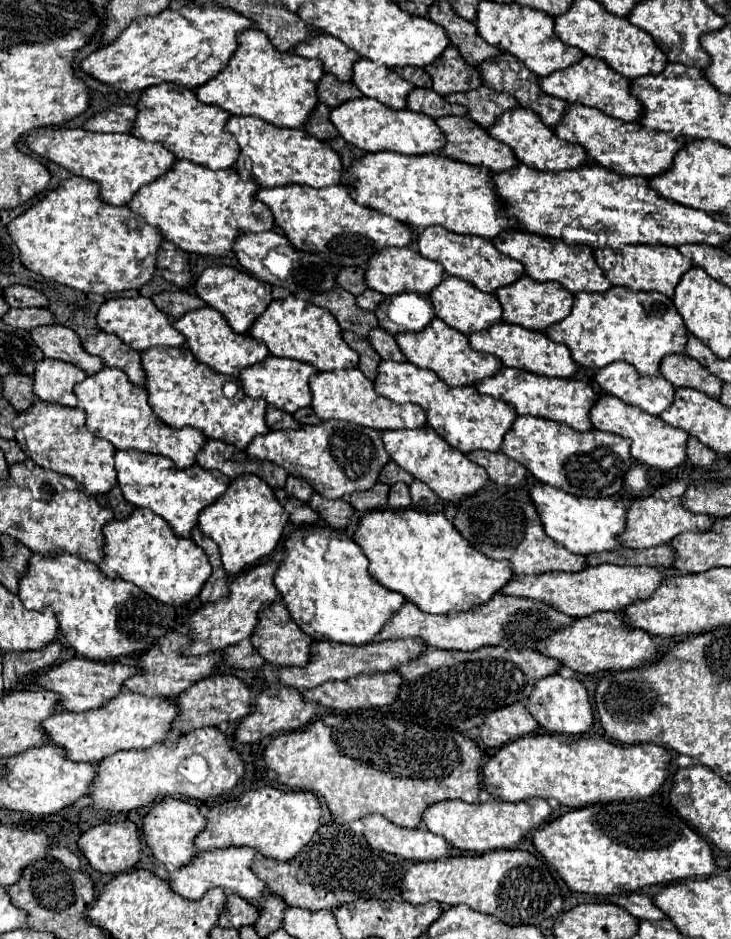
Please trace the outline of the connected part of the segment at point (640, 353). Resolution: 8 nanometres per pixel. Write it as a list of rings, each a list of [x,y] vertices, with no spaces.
[[[610,287],[604,293],[578,293],[574,295],[574,305],[572,313],[558,321],[554,327],[546,329],[546,337],[562,343],[568,347],[570,357],[580,365],[588,369],[600,369],[606,367],[608,363],[614,361],[626,361],[636,367],[640,375],[658,375],[660,359],[670,353],[682,353],[684,343],[688,341],[686,337],[686,327],[684,321],[680,319],[672,299],[660,295],[660,293],[634,293],[624,287]]]

